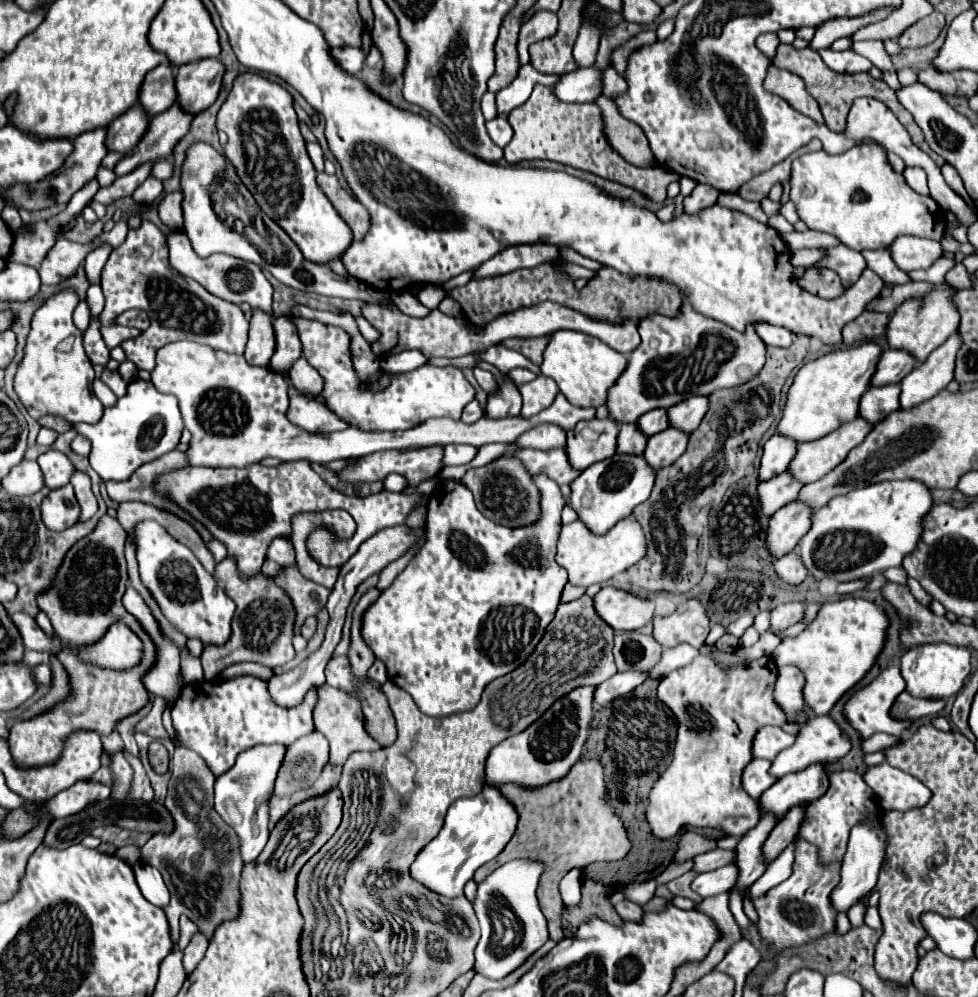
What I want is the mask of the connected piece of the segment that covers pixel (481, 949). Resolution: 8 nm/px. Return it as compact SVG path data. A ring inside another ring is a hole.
M512 859L498 869L494 869L482 883L478 883L474 911L482 927L482 939L476 947L474 971L490 979L502 979L514 969L518 969L534 951L538 951L548 941L546 919L538 907L536 887L544 871L544 863L536 859ZM492 895L500 895L514 917L504 917L500 905Z

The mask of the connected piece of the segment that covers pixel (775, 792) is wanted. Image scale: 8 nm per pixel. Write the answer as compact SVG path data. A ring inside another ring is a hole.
M814 763L804 771L784 775L760 797L760 811L772 811L778 819L794 805L812 803L828 789L828 763Z

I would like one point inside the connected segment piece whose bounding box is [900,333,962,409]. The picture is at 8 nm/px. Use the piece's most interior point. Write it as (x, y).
(928, 378)

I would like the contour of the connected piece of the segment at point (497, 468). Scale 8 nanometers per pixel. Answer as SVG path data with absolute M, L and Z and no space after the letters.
M502 455L482 467L472 467L462 477L462 483L472 491L480 511L494 523L506 527L522 527L536 521L536 485L524 465L514 455Z

